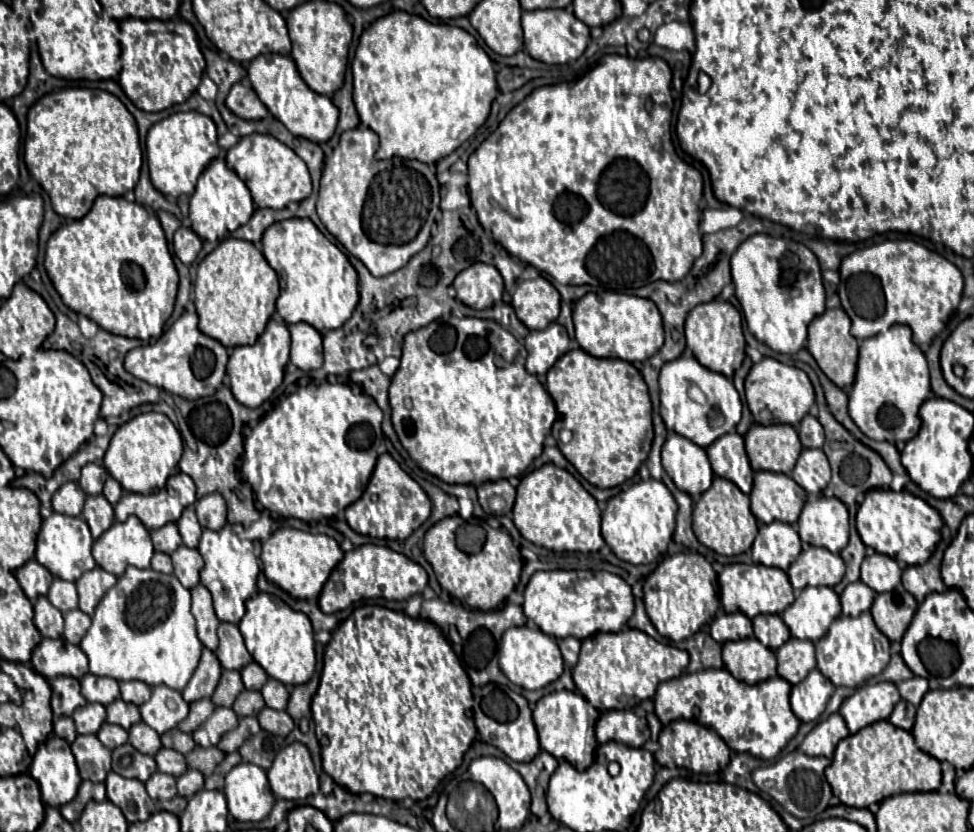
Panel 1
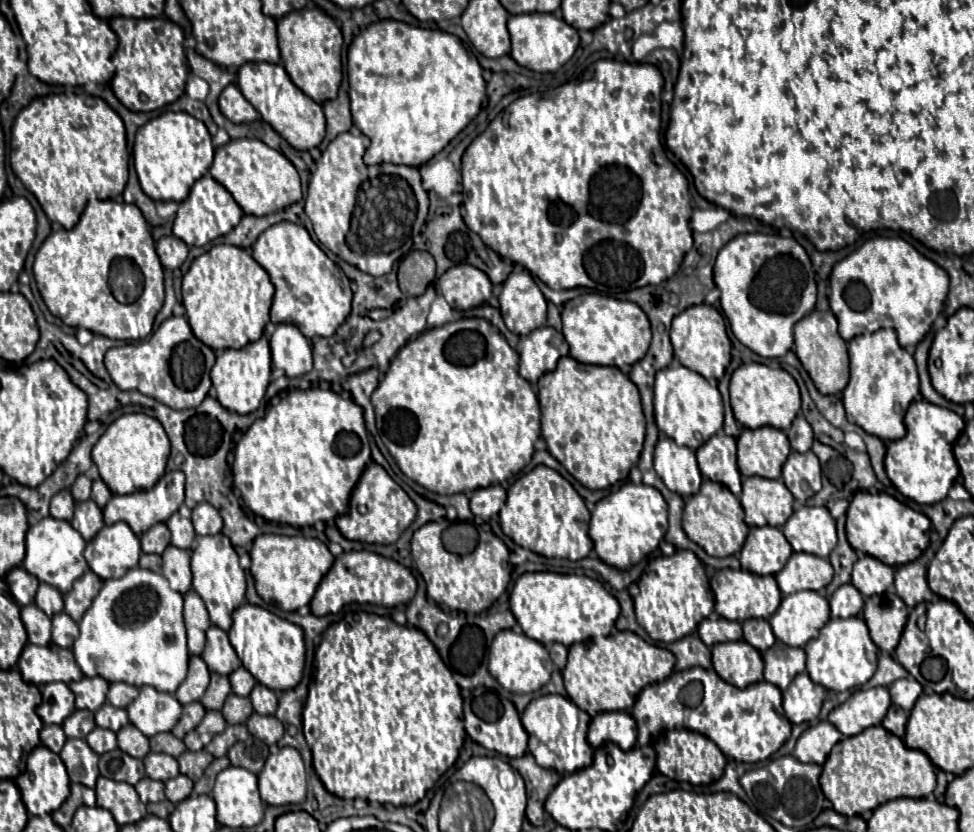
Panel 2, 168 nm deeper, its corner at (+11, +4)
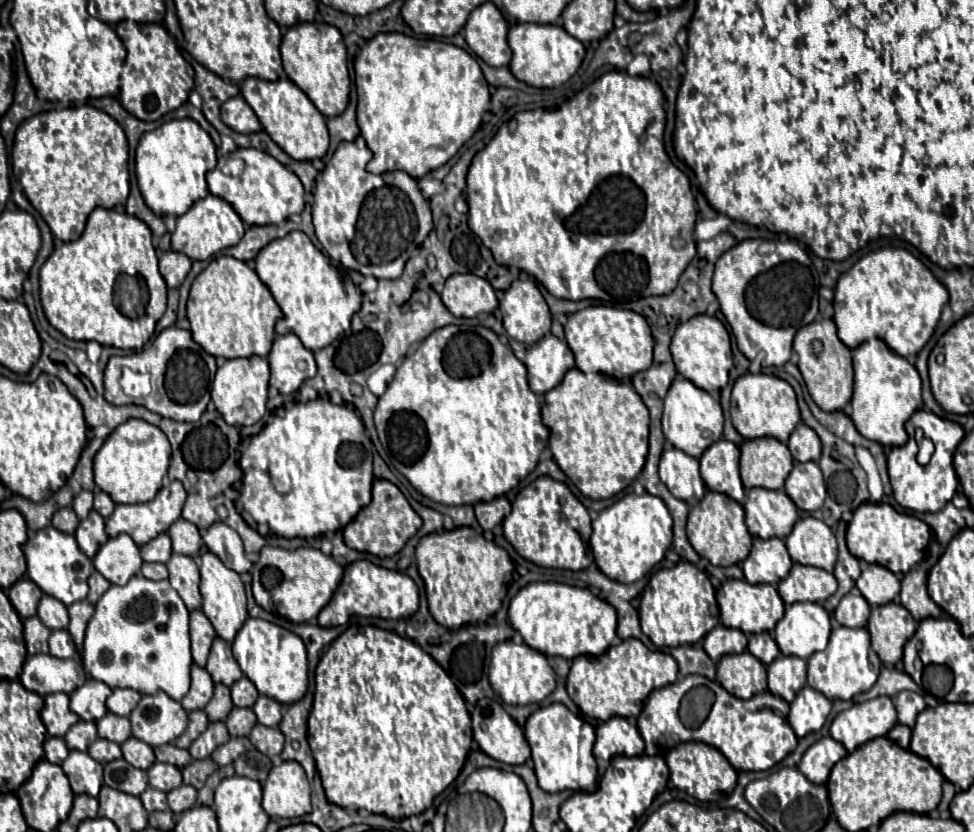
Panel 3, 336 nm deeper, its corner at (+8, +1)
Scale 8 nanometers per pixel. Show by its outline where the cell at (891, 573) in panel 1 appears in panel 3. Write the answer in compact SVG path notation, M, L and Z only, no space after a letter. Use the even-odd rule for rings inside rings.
M869 564L861 572L857 580L857 588L871 606L883 606L893 602L901 590L897 576L879 564Z

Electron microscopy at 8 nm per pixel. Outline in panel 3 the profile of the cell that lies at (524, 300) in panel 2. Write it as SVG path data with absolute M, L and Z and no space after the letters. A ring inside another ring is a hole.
M515 280L499 301L503 328L509 338L535 344L551 330L549 306L533 280Z

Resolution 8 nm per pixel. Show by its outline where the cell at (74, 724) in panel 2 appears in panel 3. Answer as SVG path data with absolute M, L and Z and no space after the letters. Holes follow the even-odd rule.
M79 720L75 724L75 728L71 728L65 736L65 742L67 742L67 748L69 750L79 750L79 752L87 752L89 744L97 738L97 726L95 722L85 722L85 720Z

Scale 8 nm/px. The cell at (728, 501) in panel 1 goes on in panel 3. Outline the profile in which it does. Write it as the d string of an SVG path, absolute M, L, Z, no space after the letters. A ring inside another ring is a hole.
M707 492L705 498L691 508L687 520L687 538L695 552L715 566L741 564L751 552L751 534L745 526L743 506L719 492Z

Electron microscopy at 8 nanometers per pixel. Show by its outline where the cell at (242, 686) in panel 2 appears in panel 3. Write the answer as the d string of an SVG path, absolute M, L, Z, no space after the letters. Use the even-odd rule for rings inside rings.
M243 676L241 680L237 680L231 686L231 698L237 708L251 708L255 704L255 700L259 698L259 692L257 692L255 684Z

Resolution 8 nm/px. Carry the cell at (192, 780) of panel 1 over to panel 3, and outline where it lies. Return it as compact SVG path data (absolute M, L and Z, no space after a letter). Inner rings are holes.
M183 784L183 786L175 788L175 790L171 790L167 794L167 798L169 798L169 808L175 814L181 814L181 812L185 812L185 810L189 810L189 808L193 808L197 804L197 790Z

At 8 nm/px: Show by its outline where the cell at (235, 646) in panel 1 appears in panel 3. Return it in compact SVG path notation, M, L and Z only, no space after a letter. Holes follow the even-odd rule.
M219 638L213 640L211 654L209 654L205 670L209 672L213 682L221 682L225 686L231 686L233 682L243 678L243 672L231 654L231 646Z

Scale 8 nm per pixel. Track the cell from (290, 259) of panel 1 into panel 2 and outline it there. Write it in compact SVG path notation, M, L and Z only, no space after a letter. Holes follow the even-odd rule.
M280 221L268 227L252 245L252 257L266 269L276 289L270 309L272 323L292 323L308 339L330 337L348 317L353 292L342 269L312 241L306 227Z

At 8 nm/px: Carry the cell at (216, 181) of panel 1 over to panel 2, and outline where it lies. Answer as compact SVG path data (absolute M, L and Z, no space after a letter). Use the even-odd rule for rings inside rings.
M204 175L192 185L190 195L180 203L172 231L188 247L192 247L192 245L200 247L200 245L206 245L206 243L214 241L220 235L226 235L232 227L238 225L242 215L244 213L242 213L240 205L234 201L234 197L230 195L230 191L222 183L212 179L210 175Z

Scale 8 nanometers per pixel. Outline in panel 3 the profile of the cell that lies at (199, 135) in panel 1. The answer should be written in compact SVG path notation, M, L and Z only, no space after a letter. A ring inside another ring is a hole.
M183 118L165 122L139 140L135 174L145 204L157 216L181 216L195 200L201 200L209 194L205 174L213 170L215 164L215 144L209 134L195 120Z

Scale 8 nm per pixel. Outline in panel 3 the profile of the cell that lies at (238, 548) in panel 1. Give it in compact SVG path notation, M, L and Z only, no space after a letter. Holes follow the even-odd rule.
M213 552L201 556L201 594L203 594L203 614L213 624L219 638L225 642L233 642L237 630L247 620L247 606L245 606L245 588L237 572L231 572Z

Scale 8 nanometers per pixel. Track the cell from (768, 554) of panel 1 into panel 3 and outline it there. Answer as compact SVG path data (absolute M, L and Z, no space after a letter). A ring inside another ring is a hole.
M779 538L753 540L751 554L743 560L741 568L749 584L771 584L777 586L791 570L793 560Z

